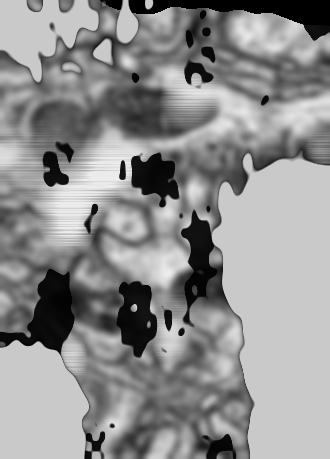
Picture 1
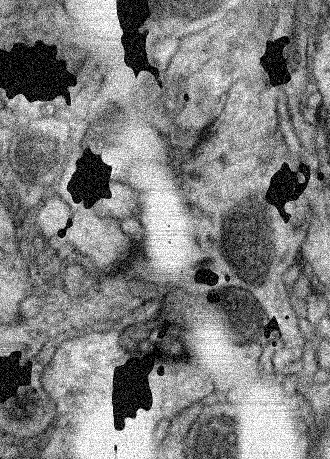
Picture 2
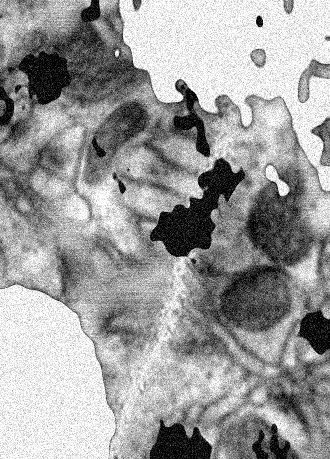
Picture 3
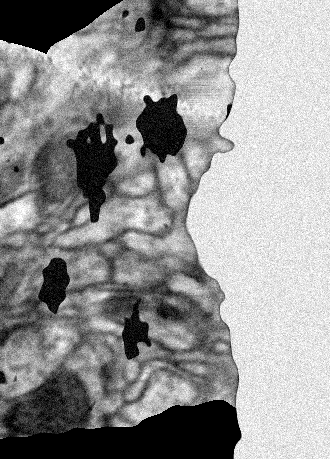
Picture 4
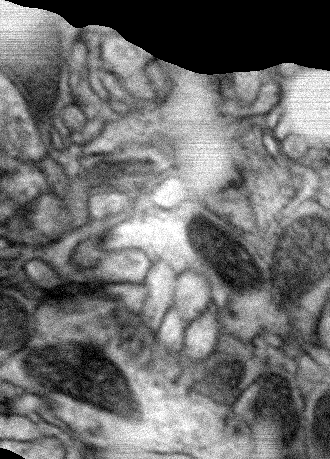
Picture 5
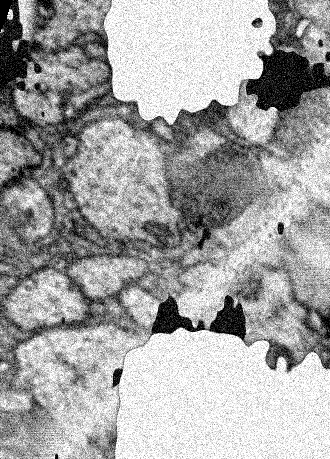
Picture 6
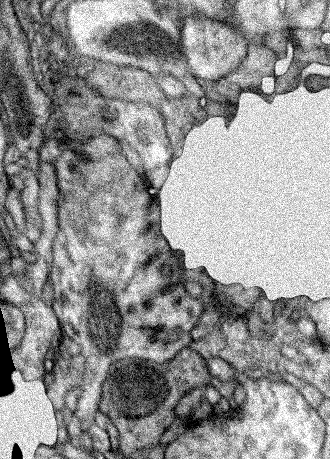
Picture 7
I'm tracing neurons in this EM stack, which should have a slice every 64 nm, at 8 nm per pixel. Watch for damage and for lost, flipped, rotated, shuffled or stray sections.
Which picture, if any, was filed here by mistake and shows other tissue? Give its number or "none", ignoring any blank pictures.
6

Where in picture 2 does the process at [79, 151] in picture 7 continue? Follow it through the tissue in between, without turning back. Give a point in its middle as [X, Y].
[238, 225]

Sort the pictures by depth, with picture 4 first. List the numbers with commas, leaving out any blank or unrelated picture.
4, 1, 5, 3, 2, 7

